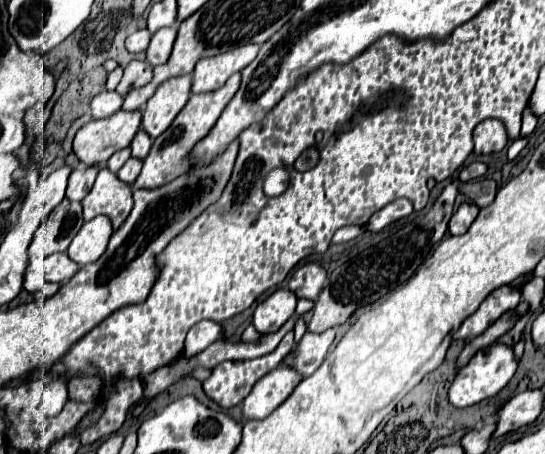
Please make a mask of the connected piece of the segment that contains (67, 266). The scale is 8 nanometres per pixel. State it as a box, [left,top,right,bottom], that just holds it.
[45,253,79,283]

